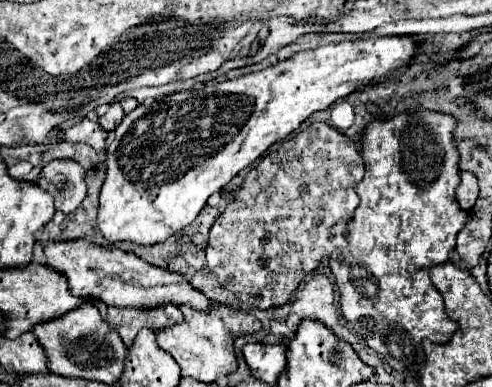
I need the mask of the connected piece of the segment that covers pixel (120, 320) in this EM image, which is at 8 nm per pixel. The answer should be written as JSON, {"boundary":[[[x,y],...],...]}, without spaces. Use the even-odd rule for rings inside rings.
{"boundary":[[[95,300],[95,306],[101,310],[103,320],[119,332],[121,340],[127,346],[133,344],[141,328],[159,330],[159,328],[179,324],[184,320],[179,308],[170,303],[162,304],[157,308],[115,308],[115,306],[105,306],[103,302]]]}

